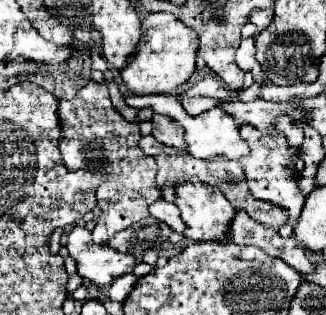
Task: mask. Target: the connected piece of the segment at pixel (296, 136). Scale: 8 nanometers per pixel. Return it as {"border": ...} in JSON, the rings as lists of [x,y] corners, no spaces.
{"border":[[[282,116],[282,118],[278,118],[276,130],[282,132],[282,134],[286,134],[290,146],[296,146],[296,148],[302,146],[302,142],[304,142],[304,130],[302,130],[300,124],[294,124],[294,122],[290,122],[288,118]]]}

